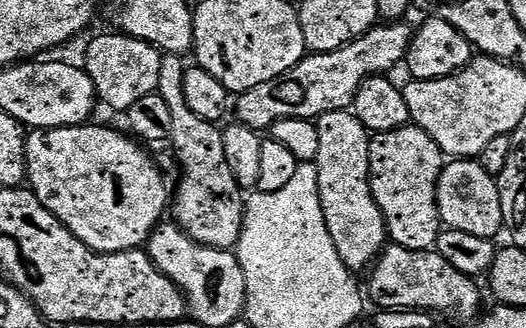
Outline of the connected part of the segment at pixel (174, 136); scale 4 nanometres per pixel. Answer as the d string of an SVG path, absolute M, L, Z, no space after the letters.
M162 55L159 66L159 86L156 95L167 102L171 109L171 134L169 140L177 151L176 163L181 168L181 181L175 184L175 208L177 204L177 216L175 223L192 236L195 242L212 248L223 248L226 250L236 249L241 231L245 229L245 200L243 189L235 182L235 174L231 174L231 166L227 166L227 153L223 150L222 129L213 124L210 120L199 118L191 106L187 106L187 94L183 94L183 82L185 81L186 61L179 56Z

